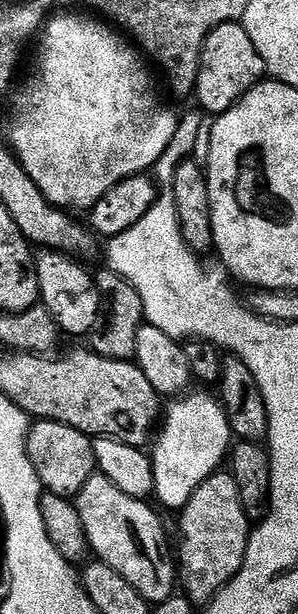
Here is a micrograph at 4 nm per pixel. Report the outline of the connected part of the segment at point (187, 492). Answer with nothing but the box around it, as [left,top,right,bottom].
[152,392,232,511]

